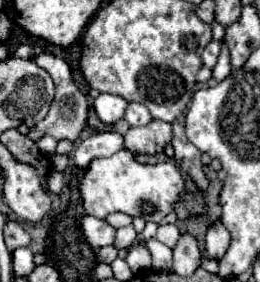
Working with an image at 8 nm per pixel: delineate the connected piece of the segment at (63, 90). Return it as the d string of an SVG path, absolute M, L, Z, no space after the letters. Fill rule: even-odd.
M42 53L42 55L36 55L34 61L36 61L40 67L44 67L44 69L50 73L50 77L54 79L56 95L54 95L54 101L52 101L52 105L50 105L48 115L46 115L40 123L36 123L36 125L30 127L28 137L30 137L32 141L40 141L42 135L52 135L52 137L56 137L58 141L60 141L60 139L76 141L78 133L82 131L82 127L84 127L84 123L86 123L86 115L88 115L86 95L84 95L84 93L76 87L76 83L72 81L70 67L68 67L68 63L66 63L62 57L56 57L56 55L50 55L50 53Z

